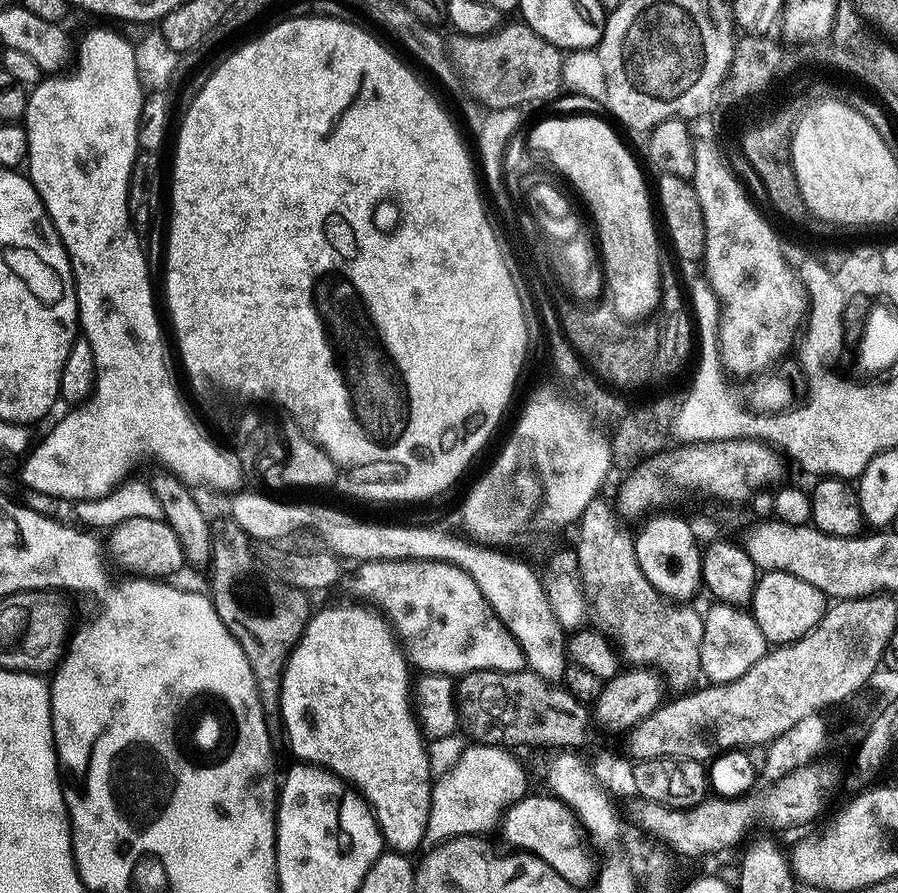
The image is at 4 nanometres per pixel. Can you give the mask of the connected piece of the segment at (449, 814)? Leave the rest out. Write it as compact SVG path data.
M470 744L460 758L449 767L456 772L454 788L454 808L444 810L446 814L437 815L436 811L428 809L428 827L434 830L440 827L441 833L432 840L433 853L454 836L479 835L486 832L495 821L501 819L502 813L511 805L527 795L526 774L519 762L509 753L509 749L501 745Z

